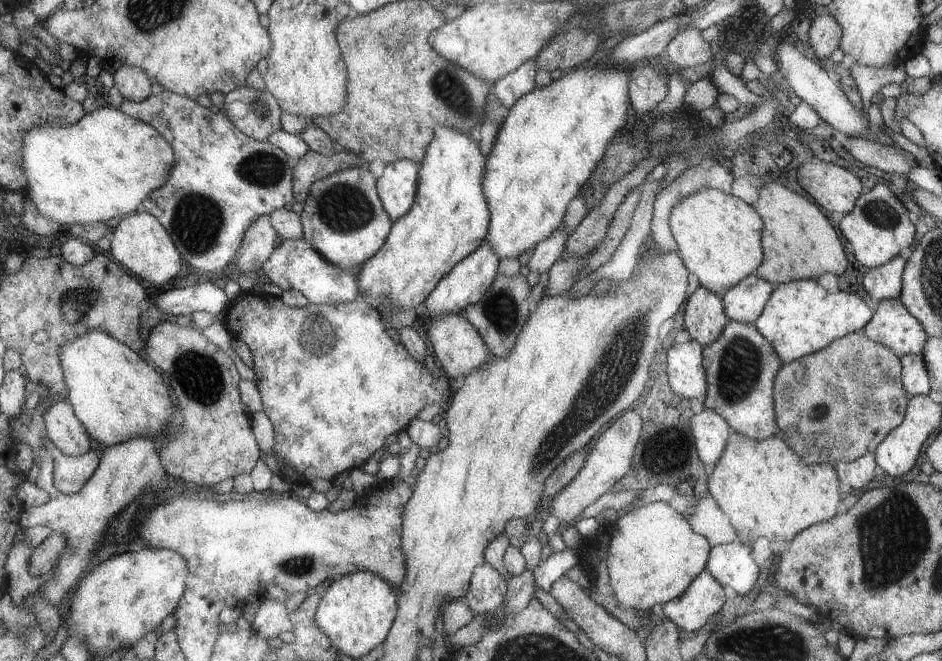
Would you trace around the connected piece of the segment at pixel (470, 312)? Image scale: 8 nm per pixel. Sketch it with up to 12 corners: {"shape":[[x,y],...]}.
{"shape":[[519,273],[497,274],[463,311],[492,357],[513,348],[532,306]]}

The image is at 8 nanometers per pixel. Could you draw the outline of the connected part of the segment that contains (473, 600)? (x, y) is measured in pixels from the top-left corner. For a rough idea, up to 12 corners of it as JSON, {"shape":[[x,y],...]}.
{"shape":[[489,563],[474,568],[462,601],[473,613],[497,608],[506,580]]}

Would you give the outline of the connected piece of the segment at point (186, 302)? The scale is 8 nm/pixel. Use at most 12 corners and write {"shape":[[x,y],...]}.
{"shape":[[204,277],[194,286],[160,292],[163,314],[217,315],[229,303],[221,281]]}

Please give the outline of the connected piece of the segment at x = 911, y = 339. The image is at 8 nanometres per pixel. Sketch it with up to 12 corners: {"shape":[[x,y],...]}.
{"shape":[[897,299],[861,330],[896,357],[921,355],[926,329]]}

